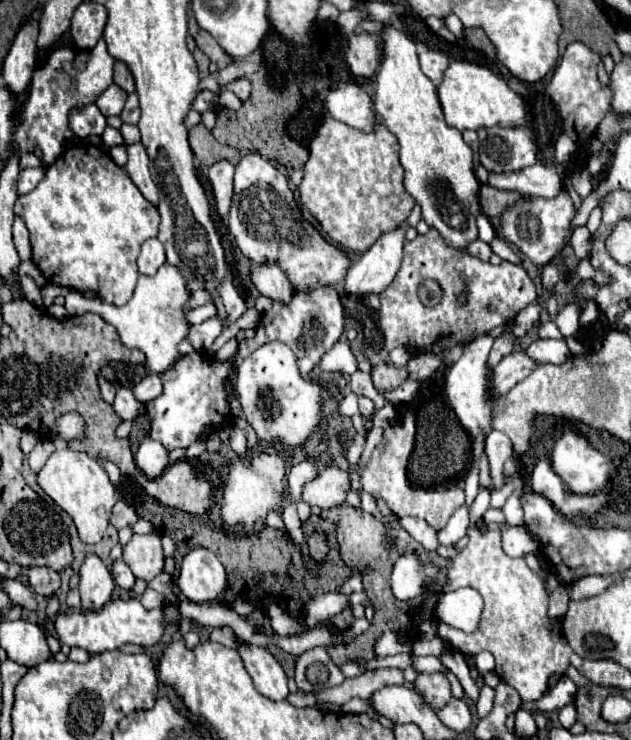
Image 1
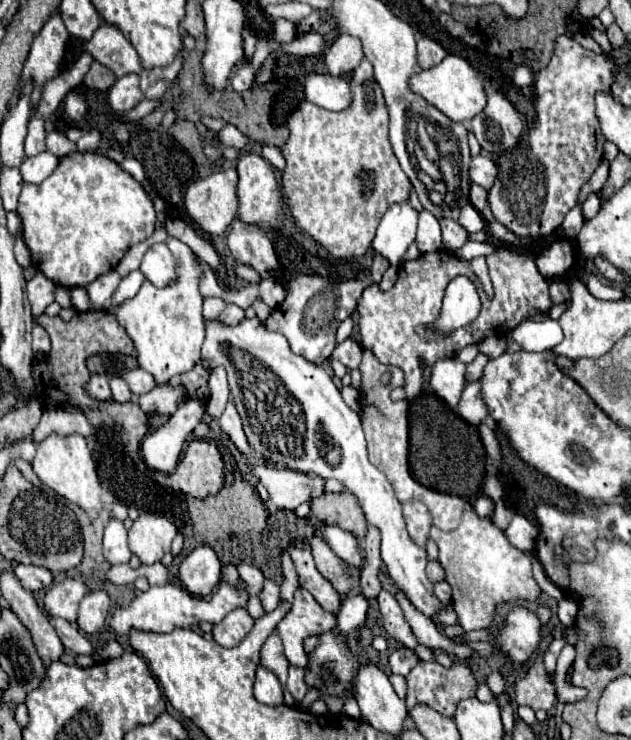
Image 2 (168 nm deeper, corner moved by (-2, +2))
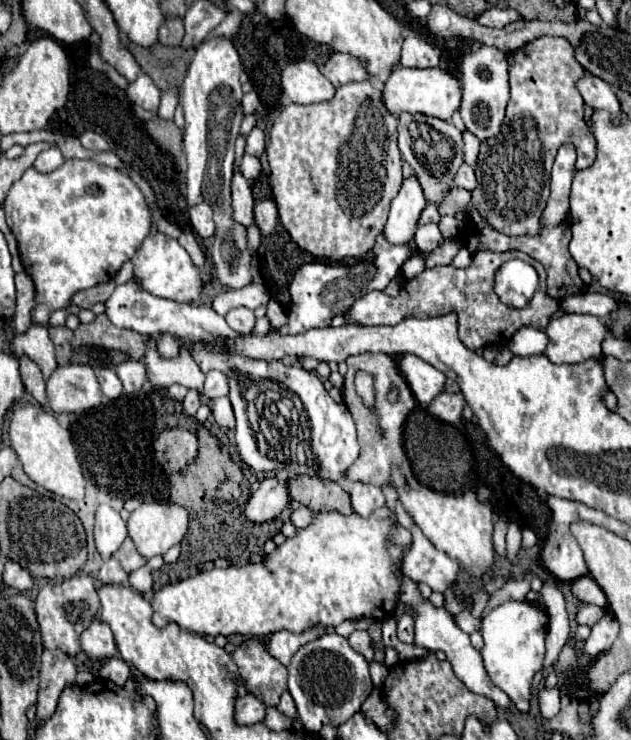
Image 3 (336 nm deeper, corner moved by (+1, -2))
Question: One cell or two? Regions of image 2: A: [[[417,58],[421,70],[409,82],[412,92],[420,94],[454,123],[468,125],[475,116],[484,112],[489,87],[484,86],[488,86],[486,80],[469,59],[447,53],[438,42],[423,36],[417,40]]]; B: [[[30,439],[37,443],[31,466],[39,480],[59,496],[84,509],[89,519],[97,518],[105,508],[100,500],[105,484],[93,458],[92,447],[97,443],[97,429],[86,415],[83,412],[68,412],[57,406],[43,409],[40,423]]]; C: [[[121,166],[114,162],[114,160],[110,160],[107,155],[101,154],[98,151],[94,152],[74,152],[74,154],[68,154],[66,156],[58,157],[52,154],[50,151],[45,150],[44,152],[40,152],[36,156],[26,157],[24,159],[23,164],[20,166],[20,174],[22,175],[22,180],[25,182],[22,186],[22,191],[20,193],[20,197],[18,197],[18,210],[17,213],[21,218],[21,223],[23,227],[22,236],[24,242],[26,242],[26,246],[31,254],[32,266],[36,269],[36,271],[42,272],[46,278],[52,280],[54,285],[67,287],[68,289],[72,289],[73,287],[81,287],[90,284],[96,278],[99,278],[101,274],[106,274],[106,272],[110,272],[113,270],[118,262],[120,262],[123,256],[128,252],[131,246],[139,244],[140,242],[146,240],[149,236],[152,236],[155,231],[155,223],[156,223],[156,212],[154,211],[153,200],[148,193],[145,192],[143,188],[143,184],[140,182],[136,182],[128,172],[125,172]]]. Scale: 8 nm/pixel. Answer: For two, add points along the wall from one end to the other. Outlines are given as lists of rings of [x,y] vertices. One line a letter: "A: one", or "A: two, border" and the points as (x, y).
A: two, border (447, 53), (434, 66), (421, 69)
B: two, border (37, 443), (49, 434), (61, 436), (78, 434), (92, 446)
C: two, border (59, 158), (56, 166), (42, 181), (38, 183), (25, 183)

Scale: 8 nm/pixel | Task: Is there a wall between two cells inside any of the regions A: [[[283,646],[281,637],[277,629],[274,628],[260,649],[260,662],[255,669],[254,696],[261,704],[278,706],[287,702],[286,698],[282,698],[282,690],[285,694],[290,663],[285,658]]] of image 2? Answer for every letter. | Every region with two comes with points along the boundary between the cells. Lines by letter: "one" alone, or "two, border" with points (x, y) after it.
A: two, border (259, 664), (261, 663), (267, 667), (284, 687)

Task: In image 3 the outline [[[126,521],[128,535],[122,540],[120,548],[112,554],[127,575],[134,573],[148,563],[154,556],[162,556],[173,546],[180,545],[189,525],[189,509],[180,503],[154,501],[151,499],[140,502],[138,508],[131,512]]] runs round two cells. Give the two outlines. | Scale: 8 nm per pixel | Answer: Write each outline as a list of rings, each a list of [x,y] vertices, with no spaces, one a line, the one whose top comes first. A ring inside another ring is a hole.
[[[151,499],[140,502],[138,508],[131,512],[126,521],[128,535],[135,549],[145,558],[162,556],[173,546],[180,545],[189,525],[189,509],[180,503],[154,501]]]
[[[129,535],[122,540],[120,548],[112,554],[113,559],[117,559],[127,575],[134,573],[148,563],[148,559],[143,557],[136,549]]]

